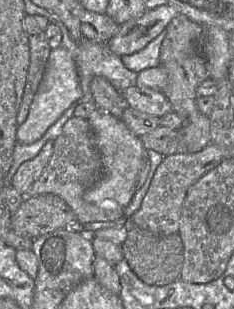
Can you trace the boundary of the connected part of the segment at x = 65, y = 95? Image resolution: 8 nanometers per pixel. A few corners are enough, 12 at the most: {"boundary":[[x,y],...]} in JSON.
{"boundary":[[52,49],[17,141],[39,140],[82,90],[73,56]]}

